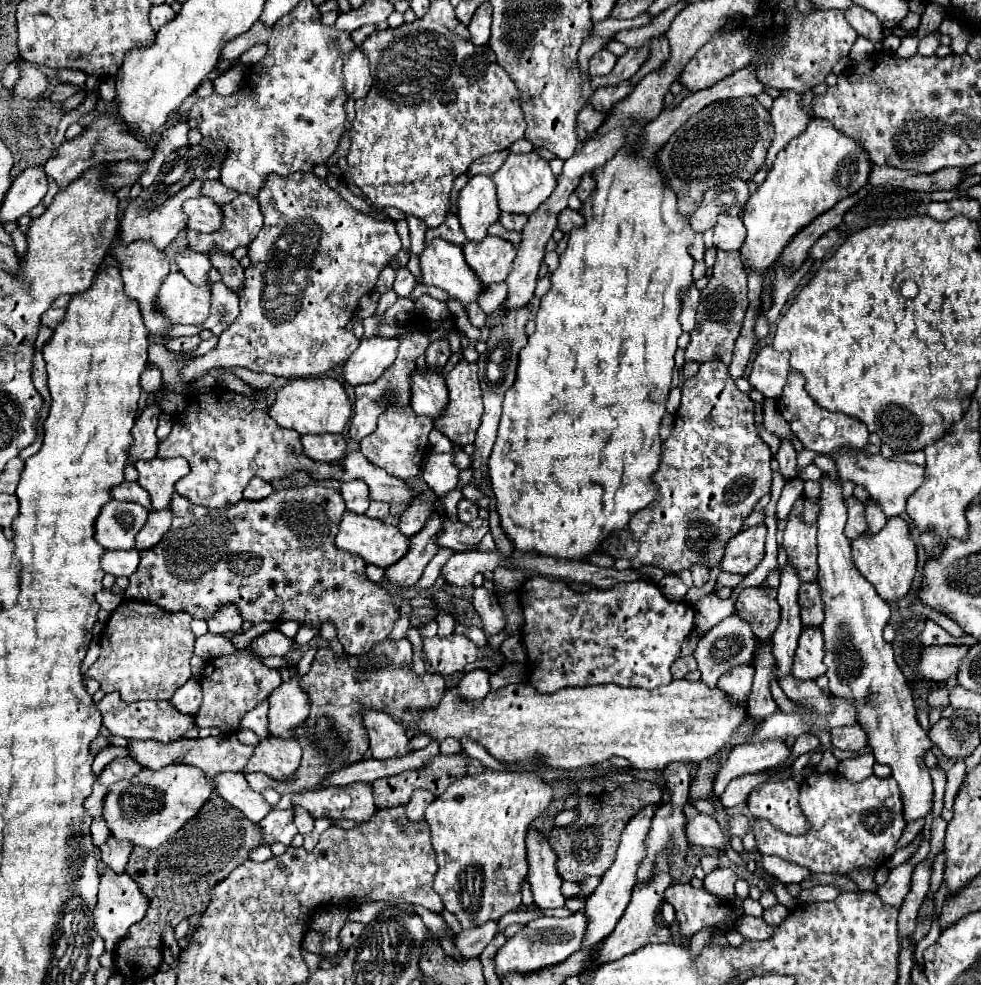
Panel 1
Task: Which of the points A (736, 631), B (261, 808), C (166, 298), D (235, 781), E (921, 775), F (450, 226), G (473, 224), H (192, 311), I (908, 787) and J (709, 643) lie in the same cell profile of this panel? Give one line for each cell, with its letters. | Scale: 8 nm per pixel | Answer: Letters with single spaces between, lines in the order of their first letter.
A J
B D
C H
E I
F
G

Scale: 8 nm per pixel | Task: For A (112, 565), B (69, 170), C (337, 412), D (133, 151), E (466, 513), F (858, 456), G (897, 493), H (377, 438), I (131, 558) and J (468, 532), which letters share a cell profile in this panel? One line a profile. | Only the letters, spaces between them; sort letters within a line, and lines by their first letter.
A I
B D
C
E
F G
H
J

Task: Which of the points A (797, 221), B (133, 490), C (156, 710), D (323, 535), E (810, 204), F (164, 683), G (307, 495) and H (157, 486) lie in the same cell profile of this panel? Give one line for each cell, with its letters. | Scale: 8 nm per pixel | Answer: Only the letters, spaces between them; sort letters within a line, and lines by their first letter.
A E
B
C
D G
F
H

